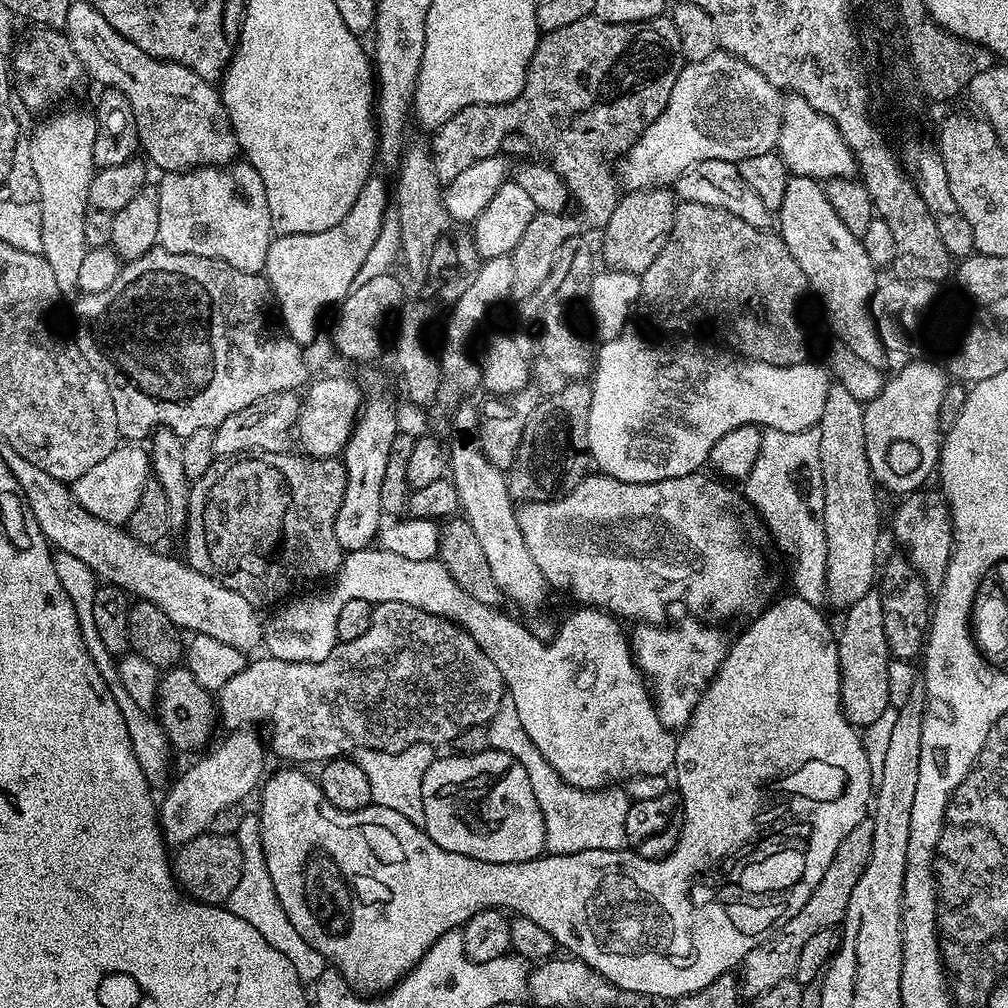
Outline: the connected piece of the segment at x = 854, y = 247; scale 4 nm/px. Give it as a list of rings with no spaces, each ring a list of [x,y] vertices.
[[[809,176],[789,179],[778,213],[778,224],[779,220],[778,234],[790,254],[794,254],[794,262],[802,266],[809,289],[824,303],[832,336],[858,354],[858,358],[870,362],[870,366],[883,369],[889,363],[888,351],[876,332],[870,309],[878,285],[878,270],[870,262],[870,254],[866,254],[863,239],[846,230],[842,218],[834,214],[834,206],[830,206],[826,198],[823,183],[811,180]]]

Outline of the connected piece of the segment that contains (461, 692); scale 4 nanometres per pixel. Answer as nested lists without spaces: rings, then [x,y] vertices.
[[[386,602],[375,605],[370,618],[370,630],[366,630],[366,634],[362,634],[362,638],[354,638],[354,642],[337,643],[331,651],[324,655],[322,662],[294,662],[291,664],[267,654],[261,656],[261,660],[256,660],[253,664],[252,661],[245,663],[244,669],[238,674],[234,674],[234,678],[230,678],[230,682],[226,682],[226,686],[220,688],[218,693],[219,719],[222,721],[223,727],[225,724],[228,730],[236,730],[241,726],[260,726],[256,724],[272,723],[271,751],[273,748],[278,755],[285,756],[288,762],[295,762],[300,766],[304,766],[307,760],[327,762],[344,758],[349,754],[359,752],[362,748],[382,750],[383,752],[401,752],[406,750],[406,746],[414,746],[415,744],[439,746],[439,744],[446,743],[447,745],[468,727],[475,724],[487,725],[488,721],[494,718],[501,701],[506,698],[504,679],[498,666],[494,666],[494,662],[490,662],[490,658],[486,658],[486,654],[482,654],[478,642],[474,642],[474,638],[470,638],[467,630],[460,627],[459,624],[455,624],[453,620],[444,620],[426,610],[418,610],[418,606],[406,606],[406,602]]]

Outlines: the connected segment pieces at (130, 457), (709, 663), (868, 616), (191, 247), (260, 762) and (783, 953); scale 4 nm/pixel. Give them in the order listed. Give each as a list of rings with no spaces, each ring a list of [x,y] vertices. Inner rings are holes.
[[[118,446],[102,462],[97,462],[91,470],[86,470],[82,478],[71,481],[70,491],[94,518],[102,518],[102,522],[127,525],[130,514],[134,514],[134,506],[138,506],[138,498],[142,498],[142,486],[150,478],[150,456],[140,446]]]
[[[700,618],[692,619],[696,620],[684,620],[673,628],[640,622],[630,632],[632,659],[650,685],[658,718],[669,730],[683,730],[690,722],[692,711],[722,666],[730,647],[718,629],[703,624]]]
[[[873,590],[862,594],[858,602],[849,604],[846,609],[848,617],[844,625],[838,628],[838,662],[840,663],[840,701],[844,707],[846,718],[851,724],[863,726],[863,724],[876,724],[884,716],[884,711],[889,711],[890,705],[890,674],[888,673],[888,661],[890,653],[886,642],[886,630],[882,622],[882,598],[879,591]]]
[[[220,166],[193,168],[187,172],[169,172],[159,177],[158,194],[158,244],[170,254],[198,254],[214,258],[242,270],[246,274],[263,273],[267,251],[274,239],[272,215],[266,202],[266,190],[255,179],[244,184],[244,196],[234,177]]]
[[[233,731],[229,735],[232,736],[229,740],[224,741],[216,749],[213,747],[204,754],[209,756],[194,761],[177,780],[175,777],[171,781],[170,787],[163,793],[164,801],[161,799],[158,804],[160,831],[164,833],[165,845],[179,846],[198,838],[208,831],[214,814],[219,814],[225,806],[244,804],[247,796],[252,791],[253,795],[261,787],[262,777],[265,775],[266,744],[265,741],[264,744],[260,741],[260,736],[256,732],[259,731]]]
[[[865,818],[842,838],[830,866],[826,866],[826,874],[822,874],[822,882],[814,886],[810,898],[806,898],[806,906],[794,914],[785,924],[781,924],[771,936],[764,937],[750,954],[746,954],[739,973],[738,980],[742,985],[745,997],[755,998],[760,996],[770,986],[778,986],[778,982],[795,977],[798,966],[798,954],[802,954],[802,946],[818,930],[836,928],[841,923],[850,906],[850,894],[854,894],[854,886],[858,886],[858,878],[862,878],[862,870],[866,870],[866,862],[870,862],[870,850],[874,847],[874,822]]]

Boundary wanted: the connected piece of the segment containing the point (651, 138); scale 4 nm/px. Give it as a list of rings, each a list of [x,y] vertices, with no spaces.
[[[717,50],[714,54],[710,54],[710,58],[702,58],[702,62],[697,64],[685,63],[681,67],[678,74],[678,82],[674,82],[674,90],[670,90],[670,102],[666,102],[666,110],[662,110],[662,114],[658,114],[658,118],[653,124],[648,124],[644,131],[643,139],[635,140],[630,145],[627,152],[624,153],[618,164],[618,180],[625,189],[645,189],[655,188],[657,186],[675,185],[677,178],[689,168],[695,168],[702,162],[710,162],[711,160],[730,160],[738,162],[742,158],[750,158],[754,154],[766,154],[773,151],[780,142],[780,127],[782,126],[782,118],[784,117],[784,100],[782,99],[781,89],[775,88],[768,79],[762,74],[758,74],[758,70],[754,70],[754,66],[750,66],[746,62],[742,62],[737,56],[731,56],[728,52]]]

